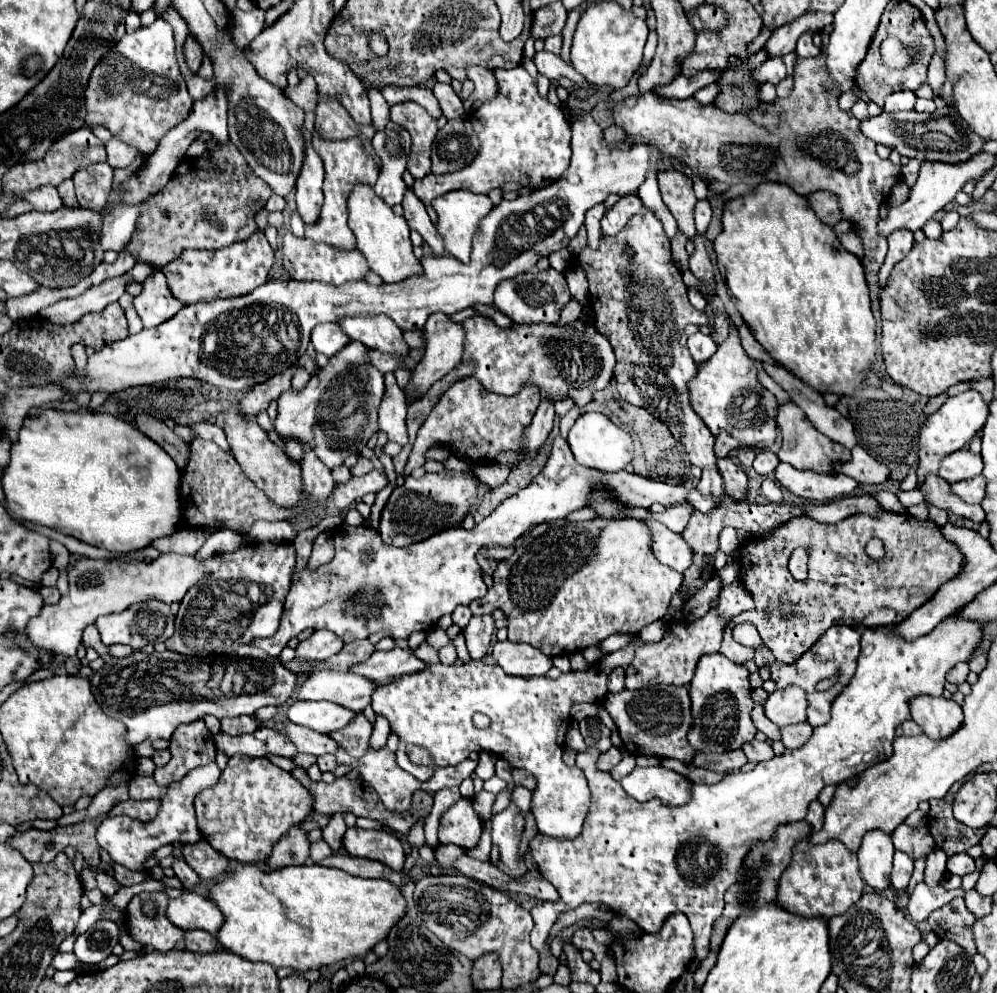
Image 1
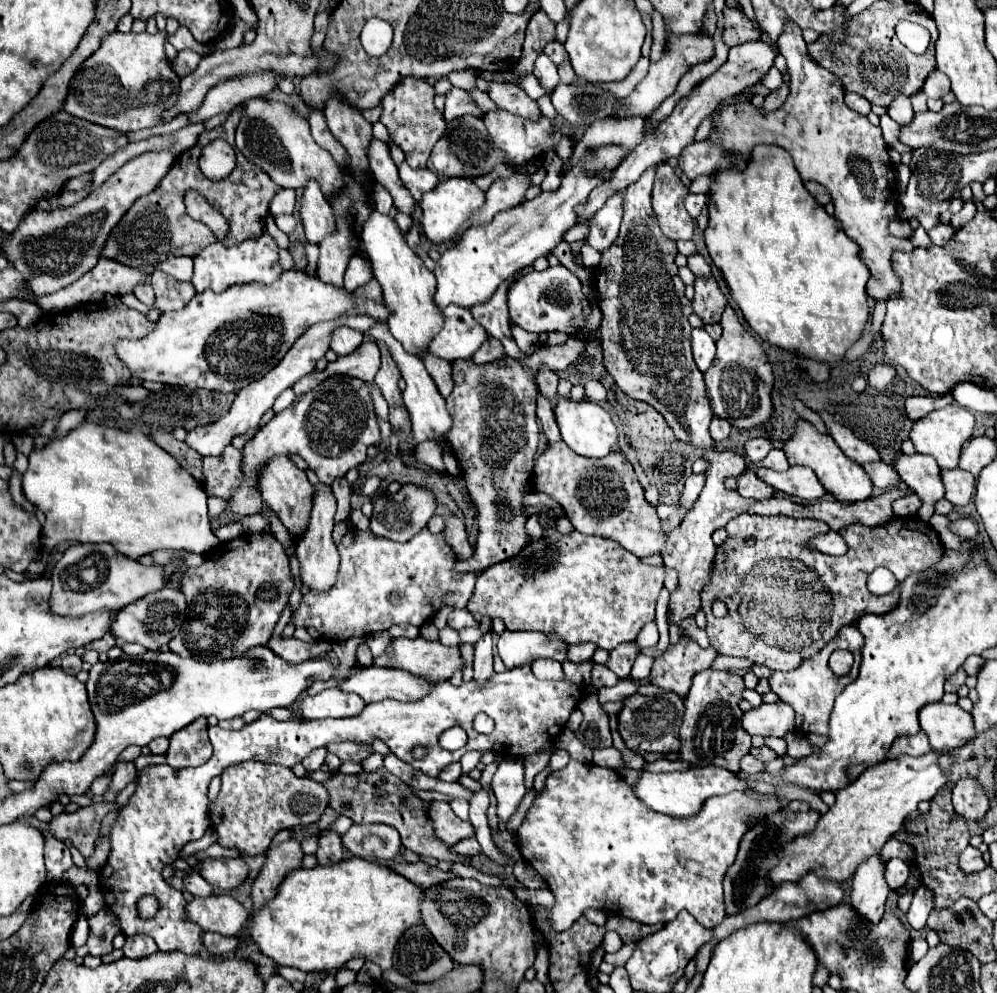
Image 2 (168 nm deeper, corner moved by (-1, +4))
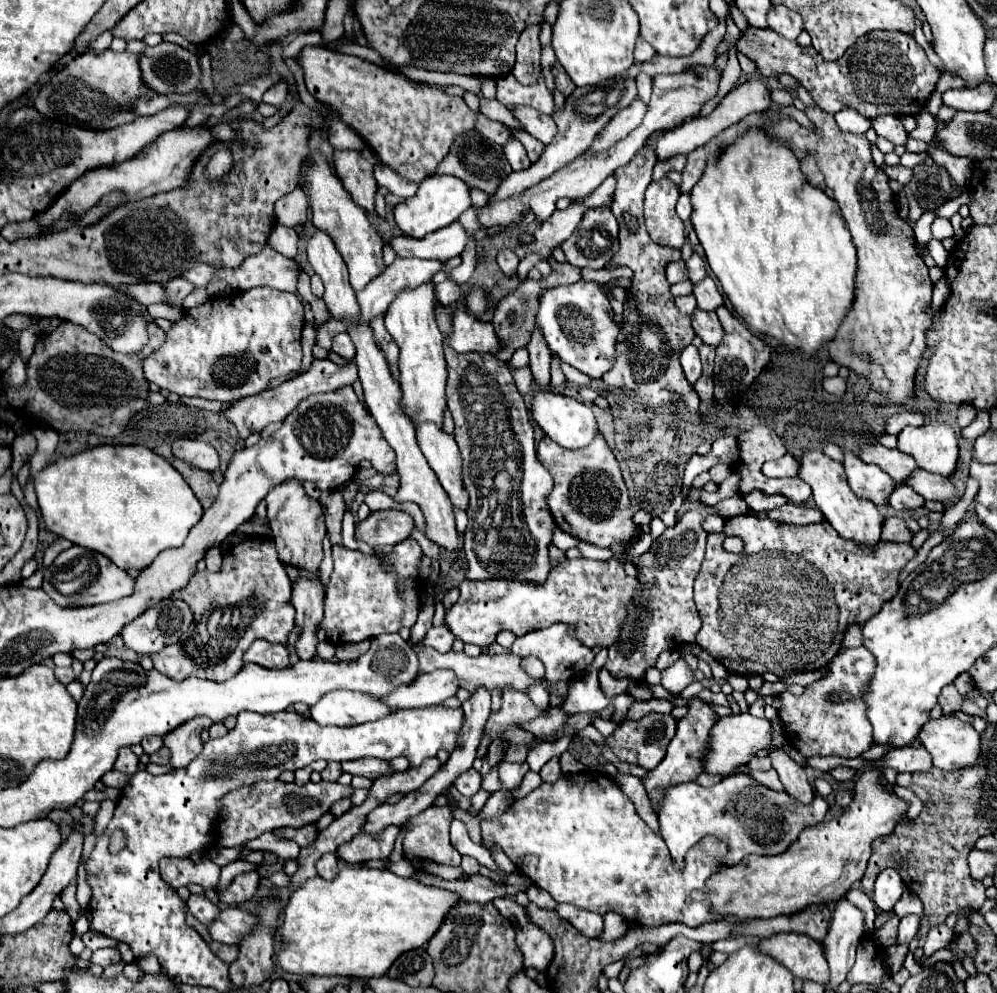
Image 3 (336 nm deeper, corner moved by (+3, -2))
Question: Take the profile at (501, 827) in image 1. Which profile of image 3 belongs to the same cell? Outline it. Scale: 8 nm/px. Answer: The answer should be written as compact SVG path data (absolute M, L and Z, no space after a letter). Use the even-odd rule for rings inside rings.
M509 761L499 763L499 781L501 781L503 789L505 791L517 789L527 771L529 771L527 763L509 763Z

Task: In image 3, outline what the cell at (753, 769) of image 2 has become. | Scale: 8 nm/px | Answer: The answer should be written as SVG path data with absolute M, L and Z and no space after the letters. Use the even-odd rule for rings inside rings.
M771 769L771 771L749 771L749 775L751 775L757 783L761 783L761 785L773 789L773 791L781 791L781 789L783 789L781 783L779 783L779 779L777 779L777 771L775 771L775 769Z

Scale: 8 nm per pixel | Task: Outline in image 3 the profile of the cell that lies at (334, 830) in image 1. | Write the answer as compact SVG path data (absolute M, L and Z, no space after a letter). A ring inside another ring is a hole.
M335 853L323 855L323 857L317 861L317 873L319 873L323 879L331 881L331 879L337 875L337 855L335 855Z

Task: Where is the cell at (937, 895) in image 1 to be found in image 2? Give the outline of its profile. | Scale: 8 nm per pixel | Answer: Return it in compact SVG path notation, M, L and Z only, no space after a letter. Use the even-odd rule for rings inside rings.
M919 885L919 889L913 893L913 903L911 903L909 913L907 913L909 927L911 929L923 929L931 909L933 909L933 905L931 905L931 891L927 891L927 887Z

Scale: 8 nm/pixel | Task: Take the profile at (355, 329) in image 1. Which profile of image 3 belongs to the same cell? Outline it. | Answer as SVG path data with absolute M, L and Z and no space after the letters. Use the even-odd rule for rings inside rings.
M423 421L417 425L417 443L453 505L467 509L467 493L461 483L461 457L455 437L445 433L443 427Z

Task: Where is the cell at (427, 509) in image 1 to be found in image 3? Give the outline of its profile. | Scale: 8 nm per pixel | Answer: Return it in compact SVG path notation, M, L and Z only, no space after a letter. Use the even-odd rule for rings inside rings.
M387 509L387 511L375 511L365 521L359 521L357 535L371 547L397 545L399 541L411 535L413 527L415 523L409 513L399 509Z

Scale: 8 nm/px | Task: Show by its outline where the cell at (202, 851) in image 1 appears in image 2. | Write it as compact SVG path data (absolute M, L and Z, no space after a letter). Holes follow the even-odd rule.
M209 859L201 867L203 879L223 891L237 889L249 875L247 863L239 859Z

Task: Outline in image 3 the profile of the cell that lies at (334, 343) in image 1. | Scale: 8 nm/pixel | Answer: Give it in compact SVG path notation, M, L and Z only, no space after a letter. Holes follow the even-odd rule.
M341 333L341 335L335 335L335 341L333 341L333 351L337 355L341 355L343 359L353 359L355 357L355 345L351 343L351 337L347 333Z

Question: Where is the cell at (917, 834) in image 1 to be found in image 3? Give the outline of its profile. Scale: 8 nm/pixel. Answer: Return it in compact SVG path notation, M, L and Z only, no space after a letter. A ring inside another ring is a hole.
M851 889L845 897L851 903L855 903L859 909L863 909L863 913L865 913L865 925L867 925L865 935L871 937L873 935L873 921L875 921L875 905L873 905L871 897L863 889Z

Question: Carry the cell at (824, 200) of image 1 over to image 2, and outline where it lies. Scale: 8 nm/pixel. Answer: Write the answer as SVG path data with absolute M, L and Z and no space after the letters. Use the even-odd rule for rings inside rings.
M805 181L805 187L807 187L807 191L811 191L811 195L813 195L821 205L827 205L827 203L831 201L831 195L829 195L829 191L827 191L823 185L819 185L819 183L815 183L815 181Z

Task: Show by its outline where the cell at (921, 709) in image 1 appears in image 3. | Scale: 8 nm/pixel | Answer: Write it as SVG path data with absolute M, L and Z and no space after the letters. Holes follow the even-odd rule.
M955 715L929 719L919 731L919 741L931 753L933 765L945 771L973 765L981 753L979 733Z

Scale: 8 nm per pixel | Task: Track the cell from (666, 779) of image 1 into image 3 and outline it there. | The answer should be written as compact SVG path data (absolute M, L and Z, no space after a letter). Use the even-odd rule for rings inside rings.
M741 773L723 779L713 787L703 787L697 781L665 787L663 799L657 807L657 819L661 827L661 837L665 839L675 867L679 869L683 867L685 853L707 833L713 833L727 843L727 865L739 863L749 853L779 855L787 849L787 843L793 843L805 827L821 823L827 809L829 805L821 795L815 795L811 805L797 805L787 793L771 791L759 785L747 773Z

